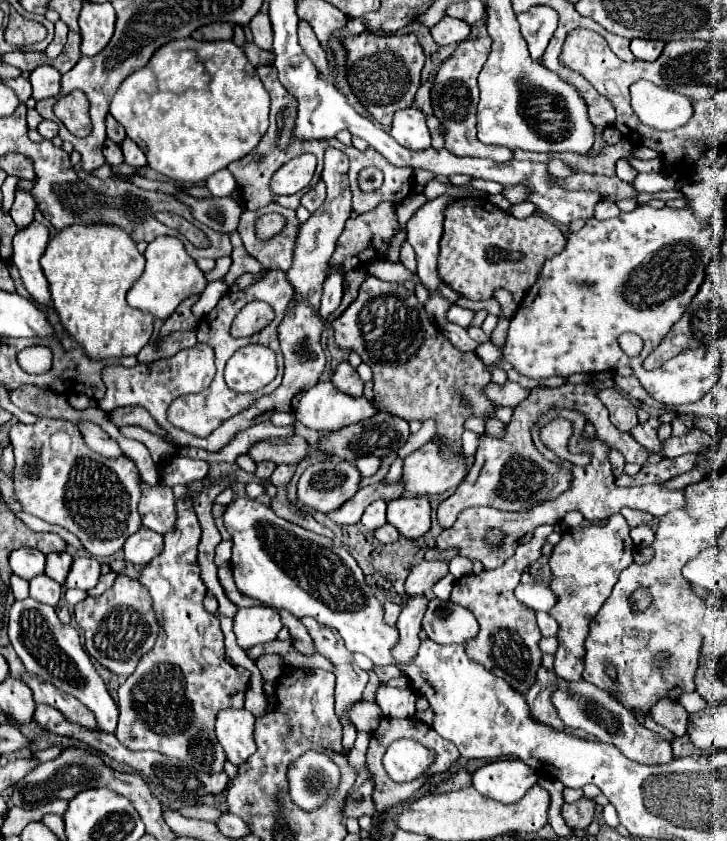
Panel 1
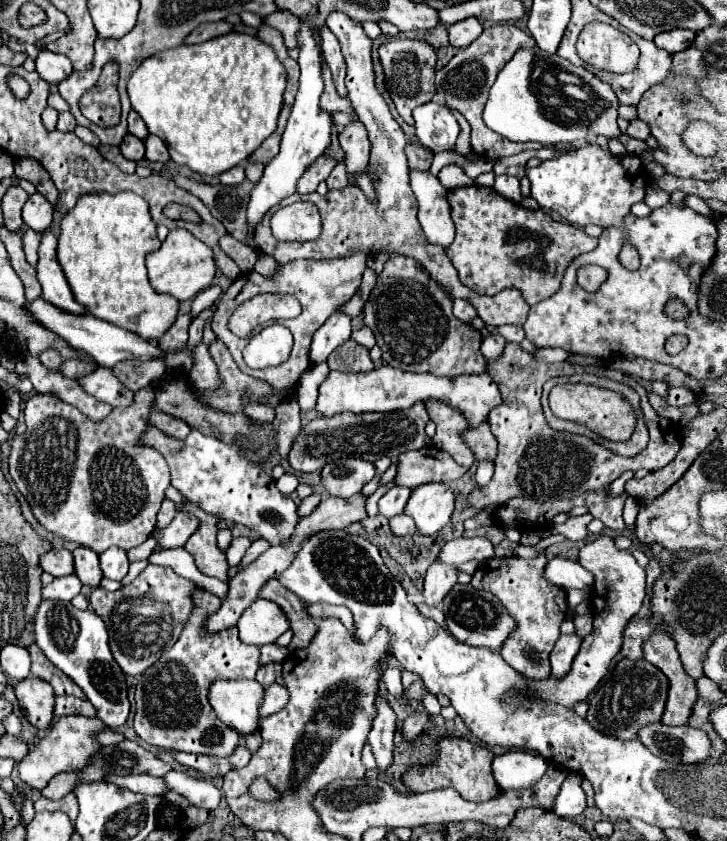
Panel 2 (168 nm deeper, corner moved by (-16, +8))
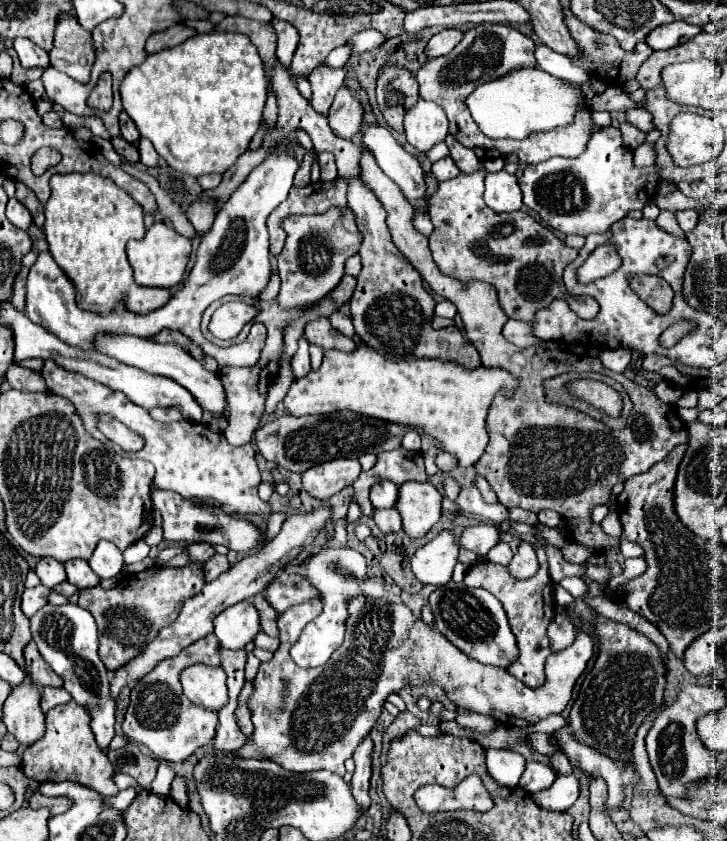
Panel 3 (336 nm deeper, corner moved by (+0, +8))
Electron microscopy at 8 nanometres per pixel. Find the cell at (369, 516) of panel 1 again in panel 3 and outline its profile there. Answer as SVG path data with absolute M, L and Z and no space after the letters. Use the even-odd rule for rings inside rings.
M388 479L374 483L372 489L370 489L370 501L372 501L374 509L394 507L396 497L398 497L398 487L392 481L388 481Z

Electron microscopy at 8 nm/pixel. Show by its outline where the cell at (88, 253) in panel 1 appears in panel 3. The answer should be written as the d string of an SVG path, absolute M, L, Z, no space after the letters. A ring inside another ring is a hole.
M56 173L50 177L50 189L50 199L44 205L44 233L54 261L76 285L76 301L82 309L108 313L128 297L128 309L150 313L172 297L170 289L138 287L132 277L124 247L130 239L144 237L146 227L142 207L124 189L96 173Z

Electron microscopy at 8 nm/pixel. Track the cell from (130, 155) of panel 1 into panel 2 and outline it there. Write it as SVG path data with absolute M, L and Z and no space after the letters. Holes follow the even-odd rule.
M148 135L144 139L144 145L146 145L146 159L148 161L168 161L170 159L168 149L166 149L166 143L160 137Z

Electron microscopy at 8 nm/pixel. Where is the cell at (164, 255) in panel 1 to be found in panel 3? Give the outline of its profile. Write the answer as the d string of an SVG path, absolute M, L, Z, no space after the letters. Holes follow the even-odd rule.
M154 223L144 239L140 241L128 241L126 245L126 255L128 261L132 265L134 271L134 281L138 285L146 285L146 287L174 287L182 281L182 275L186 271L188 259L190 259L190 239L176 233L174 227L164 225L164 223Z

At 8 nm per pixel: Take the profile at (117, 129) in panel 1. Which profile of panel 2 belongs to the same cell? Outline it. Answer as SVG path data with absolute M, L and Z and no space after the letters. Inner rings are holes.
M130 111L130 115L128 115L128 131L132 135L136 135L138 139L144 139L148 135L146 125L144 125L144 121L140 119L140 115L136 111Z

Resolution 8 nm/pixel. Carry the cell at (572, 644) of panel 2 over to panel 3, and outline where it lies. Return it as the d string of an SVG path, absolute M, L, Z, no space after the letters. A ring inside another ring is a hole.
M556 615L548 627L548 637L552 641L552 651L560 651L574 643L576 627L566 615Z

